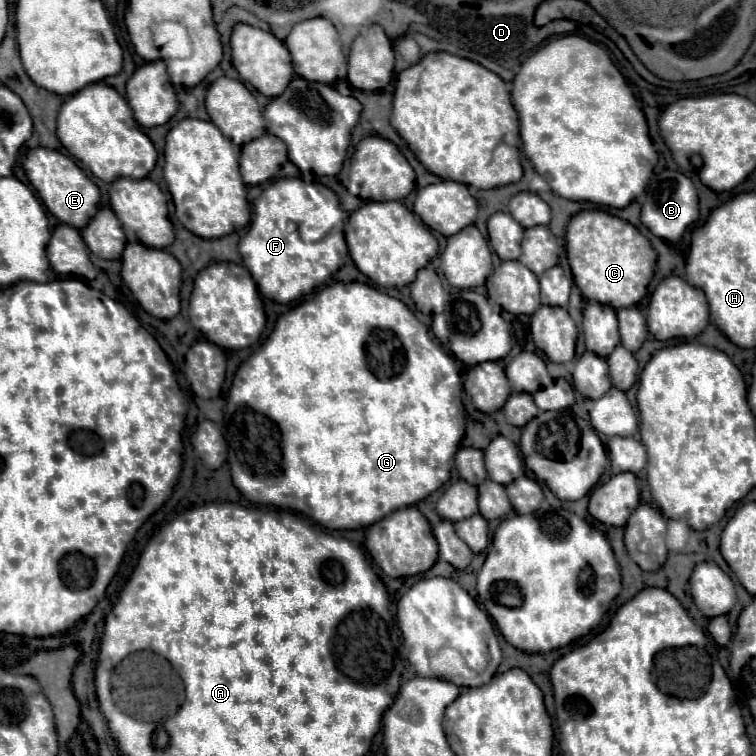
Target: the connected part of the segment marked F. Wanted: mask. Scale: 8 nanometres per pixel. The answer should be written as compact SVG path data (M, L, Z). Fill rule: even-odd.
M299 177L277 179L253 201L253 219L249 233L239 242L239 253L242 264L251 271L261 295L277 303L291 303L311 293L327 277L331 277L348 256L348 248L342 227L344 217L348 214L337 203L337 195L317 182L305 182ZM275 217L287 217L287 223L277 223Z

